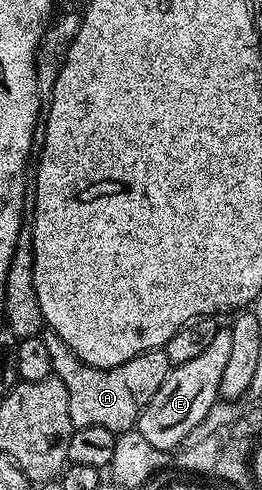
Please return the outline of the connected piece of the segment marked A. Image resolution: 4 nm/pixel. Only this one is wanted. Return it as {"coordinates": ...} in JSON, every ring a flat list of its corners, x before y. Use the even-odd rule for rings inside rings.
{"coordinates":[[47,329,41,337,52,360,53,377,64,380,64,388,68,388,68,412,75,428,108,428,115,436,135,429,148,400,156,396,156,388,164,384,172,369,165,349,162,348,132,356,132,360,105,370,84,364,74,355,72,348,68,348,68,344,56,336,56,332]]}

